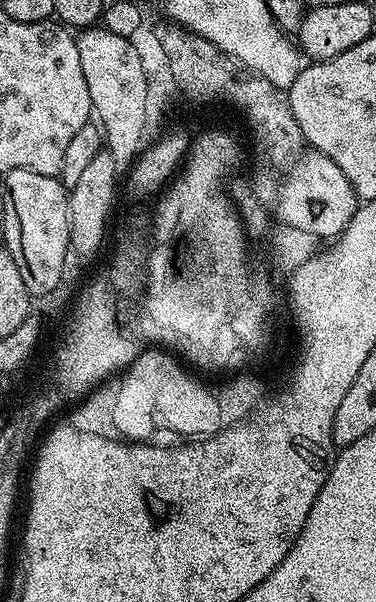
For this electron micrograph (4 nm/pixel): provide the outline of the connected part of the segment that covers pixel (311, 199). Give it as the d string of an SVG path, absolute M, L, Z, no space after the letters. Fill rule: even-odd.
M307 151L301 161L285 173L276 207L277 219L283 225L304 230L319 238L337 238L350 225L359 206L359 198L352 190L344 170L322 152Z

